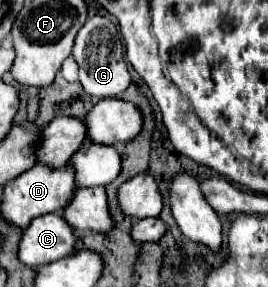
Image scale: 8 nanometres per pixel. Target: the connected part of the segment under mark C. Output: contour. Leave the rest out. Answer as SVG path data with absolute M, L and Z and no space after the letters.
M45 214L33 218L31 224L23 230L17 256L23 264L39 268L69 256L73 252L75 240L77 236L69 232L69 224L61 220L61 214Z

